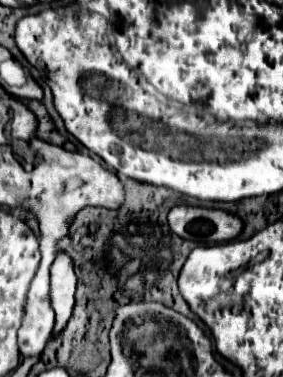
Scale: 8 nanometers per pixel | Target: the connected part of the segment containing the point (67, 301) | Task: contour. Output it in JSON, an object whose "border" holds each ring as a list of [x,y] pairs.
{"border":[[[58,251],[54,265],[50,269],[50,297],[52,297],[52,307],[56,313],[54,333],[58,333],[66,325],[72,313],[74,291],[76,291],[76,275],[74,275],[72,259],[66,253]]]}

